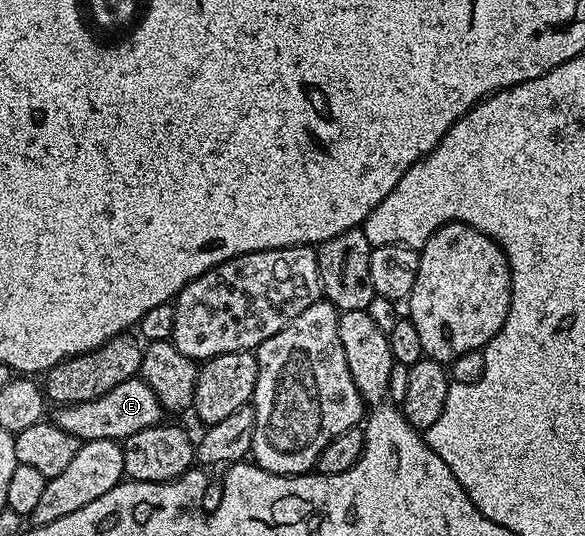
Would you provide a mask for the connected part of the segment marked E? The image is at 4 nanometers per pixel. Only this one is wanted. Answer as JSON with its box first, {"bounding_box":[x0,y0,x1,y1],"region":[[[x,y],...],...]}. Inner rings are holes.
{"bounding_box":[51,375,166,442],"region":[[[139,375],[132,376],[126,382],[118,382],[114,390],[102,394],[98,398],[90,398],[90,402],[78,402],[77,404],[65,404],[55,409],[56,413],[51,413],[51,423],[58,425],[66,434],[74,434],[81,442],[85,440],[115,440],[123,442],[130,438],[130,434],[138,434],[138,430],[146,430],[150,426],[161,423],[165,419],[166,413],[163,406],[158,402],[154,390],[146,386],[146,382],[140,379]]]}

